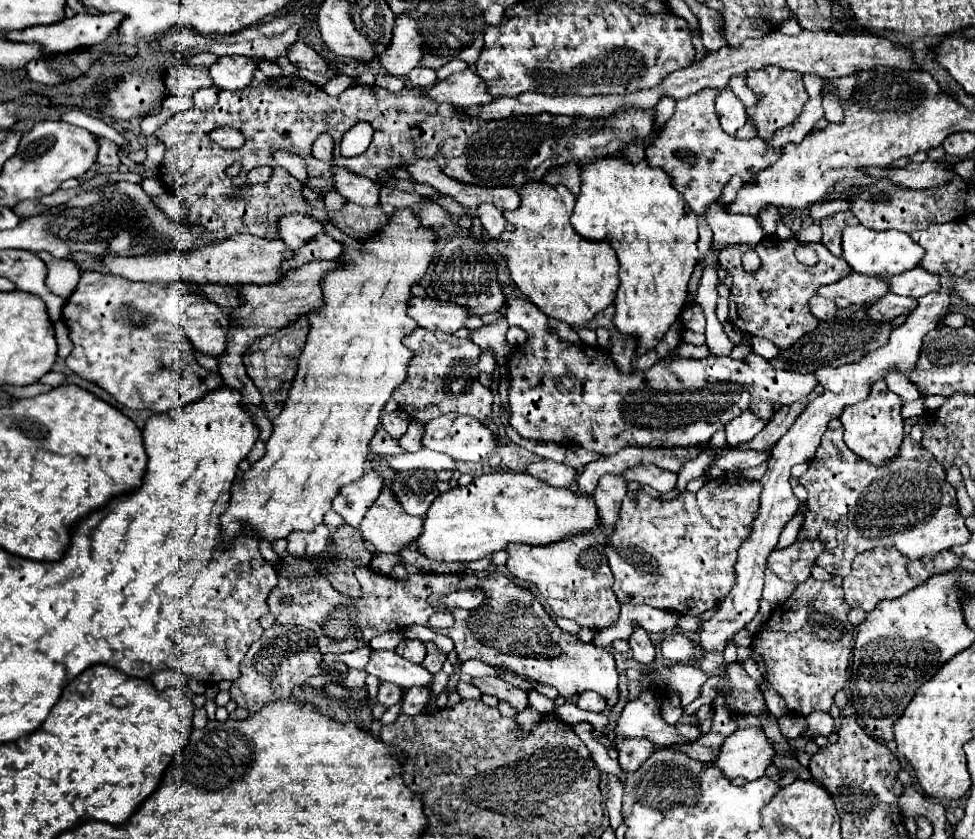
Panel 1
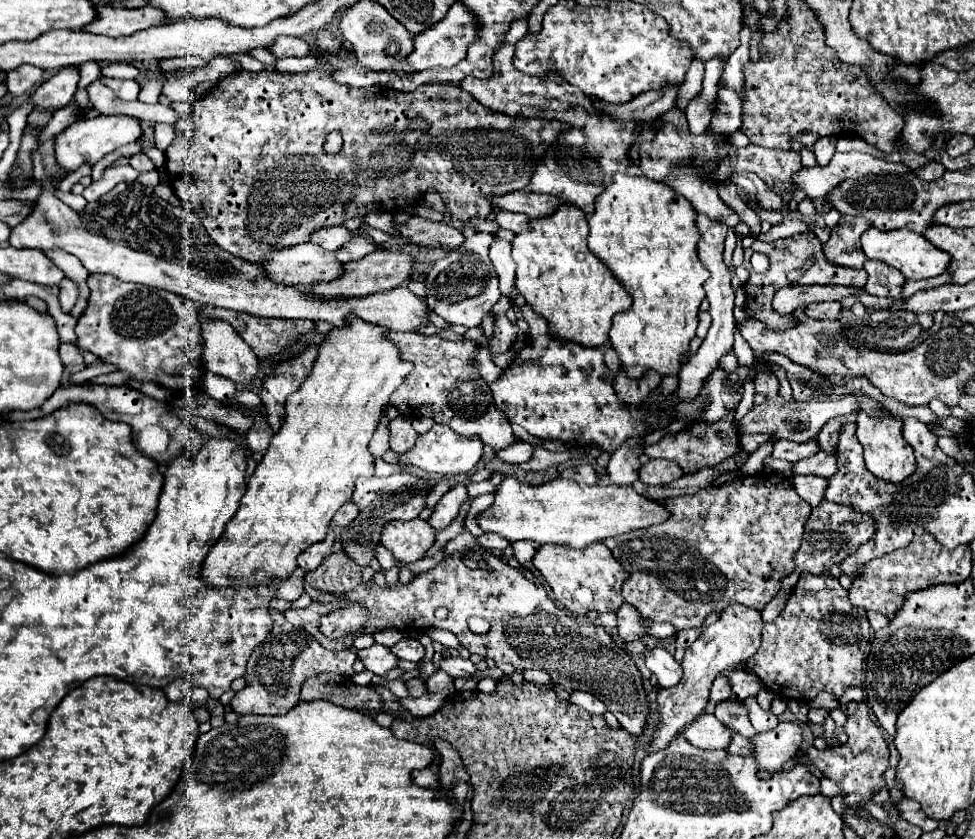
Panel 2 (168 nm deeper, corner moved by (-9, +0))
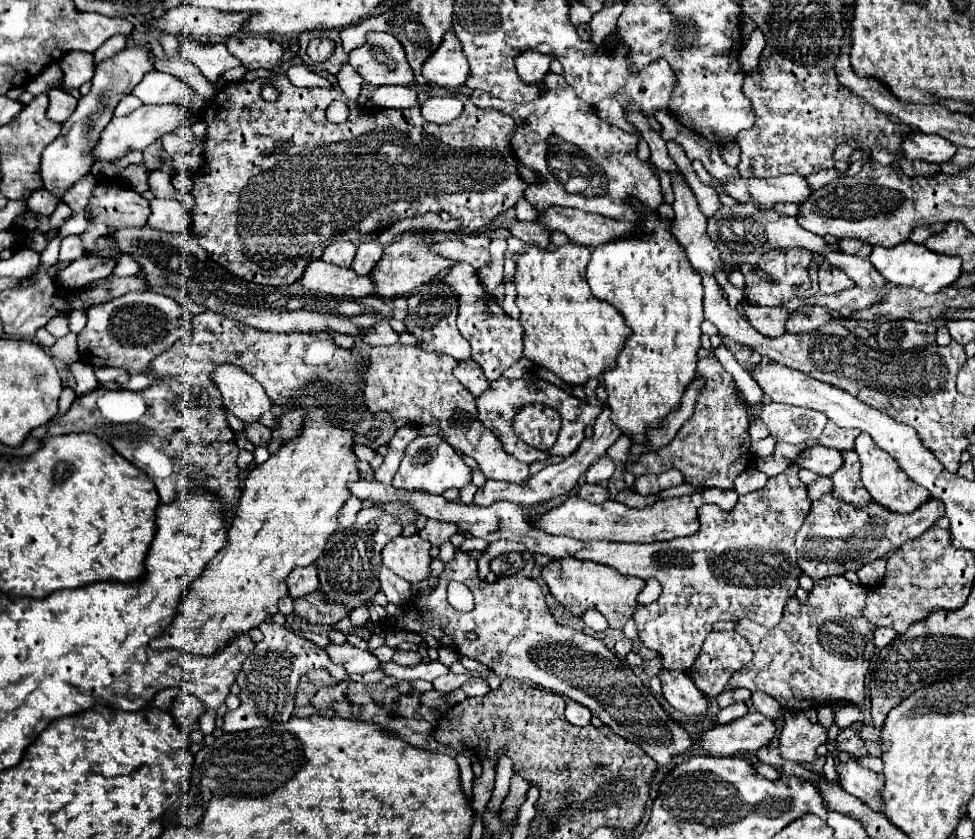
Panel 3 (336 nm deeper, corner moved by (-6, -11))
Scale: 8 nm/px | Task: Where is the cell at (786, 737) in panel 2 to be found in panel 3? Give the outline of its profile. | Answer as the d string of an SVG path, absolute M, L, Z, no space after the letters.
M786 711L786 727L782 729L778 751L782 759L796 763L812 763L816 747L826 743L826 729L810 723L802 711Z

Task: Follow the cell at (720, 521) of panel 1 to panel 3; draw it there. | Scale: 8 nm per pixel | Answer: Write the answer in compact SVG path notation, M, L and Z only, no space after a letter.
M790 465L780 475L770 477L764 489L738 497L736 507L730 511L722 511L714 505L700 507L700 531L696 535L648 545L554 537L532 529L526 521L528 513L524 507L510 501L498 501L490 507L474 507L450 503L442 495L426 495L424 491L398 491L396 487L374 479L360 479L348 487L360 501L410 503L410 507L420 515L438 521L452 521L460 531L466 531L472 537L486 541L510 539L524 543L530 553L542 553L552 559L576 557L596 561L644 581L650 577L656 579L662 585L662 595L650 605L636 605L632 619L636 621L640 641L662 657L666 669L676 671L690 669L706 635L720 619L740 621L748 617L768 629L778 625L782 609L798 589L798 577L802 575L796 563L794 537L810 511L806 485L798 479L798 465Z

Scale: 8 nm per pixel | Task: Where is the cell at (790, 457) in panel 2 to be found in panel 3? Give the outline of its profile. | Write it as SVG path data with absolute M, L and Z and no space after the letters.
M814 445L810 449L804 449L792 463L802 469L810 469L818 475L832 475L842 465L842 455L836 449Z

